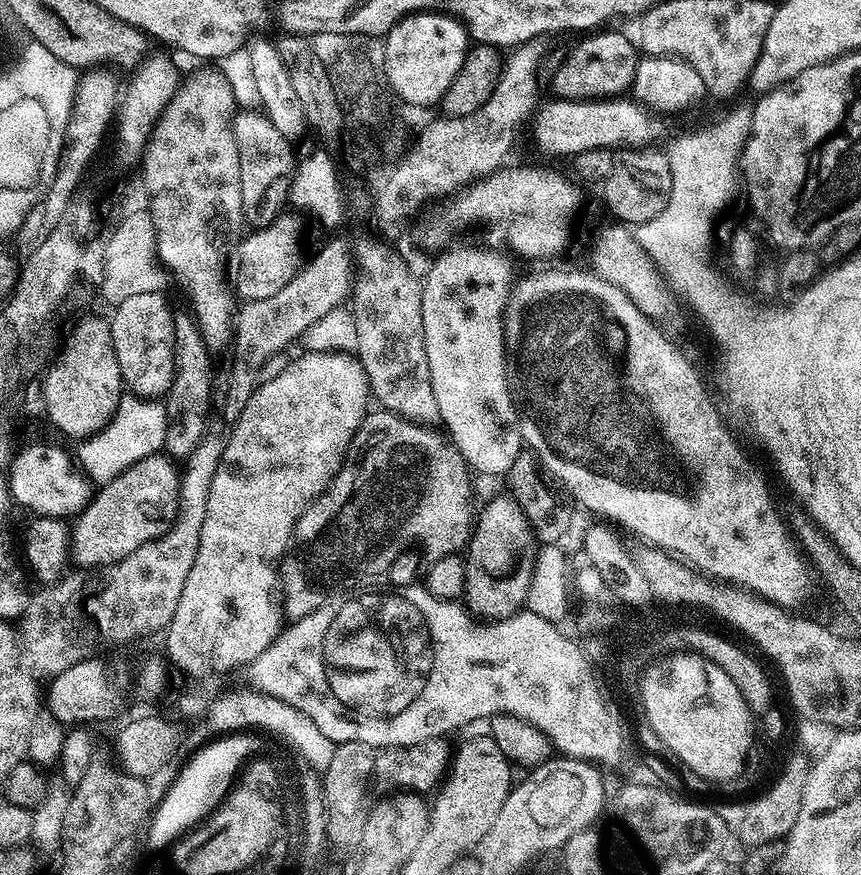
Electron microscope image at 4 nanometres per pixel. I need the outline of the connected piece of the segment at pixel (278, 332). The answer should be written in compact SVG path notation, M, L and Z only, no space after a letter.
M338 236L330 239L318 254L313 259L311 257L296 276L278 291L278 294L239 305L234 316L234 331L230 345L232 373L228 376L228 389L224 392L224 412L229 418L240 416L246 402L250 402L264 363L273 354L283 353L287 344L294 343L296 339L299 341L309 327L349 297L353 278L352 243L349 237L346 239Z

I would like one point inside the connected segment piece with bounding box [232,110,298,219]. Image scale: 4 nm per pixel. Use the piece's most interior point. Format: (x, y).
(254, 133)

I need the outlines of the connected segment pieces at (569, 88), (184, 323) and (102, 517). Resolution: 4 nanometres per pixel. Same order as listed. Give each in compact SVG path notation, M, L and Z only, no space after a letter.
M620 32L588 34L585 39L561 62L552 76L552 88L561 100L607 100L620 98L633 87L638 50L631 39Z
M177 311L172 317L176 330L176 374L172 377L172 384L166 393L166 423L164 425L163 451L176 462L186 461L188 455L194 450L194 446L198 446L198 442L204 439L209 431L208 411L212 408L212 360L214 356L204 345L200 327L195 319L187 311L184 312Z
M167 455L147 456L103 485L71 525L71 563L80 570L116 564L138 546L164 535L180 511L181 473L175 467Z

